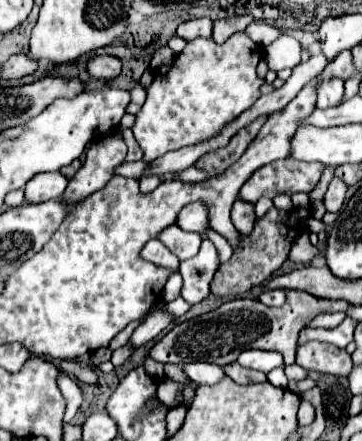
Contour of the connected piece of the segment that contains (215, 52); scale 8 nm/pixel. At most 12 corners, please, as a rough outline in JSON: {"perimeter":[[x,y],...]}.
{"perimeter":[[244,32],[158,68],[132,128],[154,162],[260,96]]}

